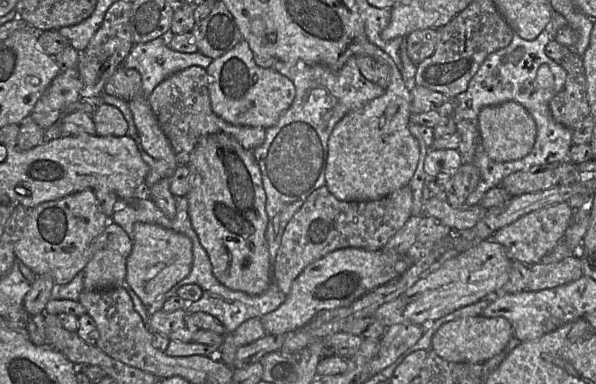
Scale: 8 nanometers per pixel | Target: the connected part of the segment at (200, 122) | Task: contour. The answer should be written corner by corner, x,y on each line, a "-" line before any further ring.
191,66
166,78
154,88
148,97
148,103
170,141
178,164
187,165
190,153
198,141
210,134
229,134
247,150
254,150
263,144
266,137
266,129
263,127
233,125
214,113
209,94
208,73
200,66

